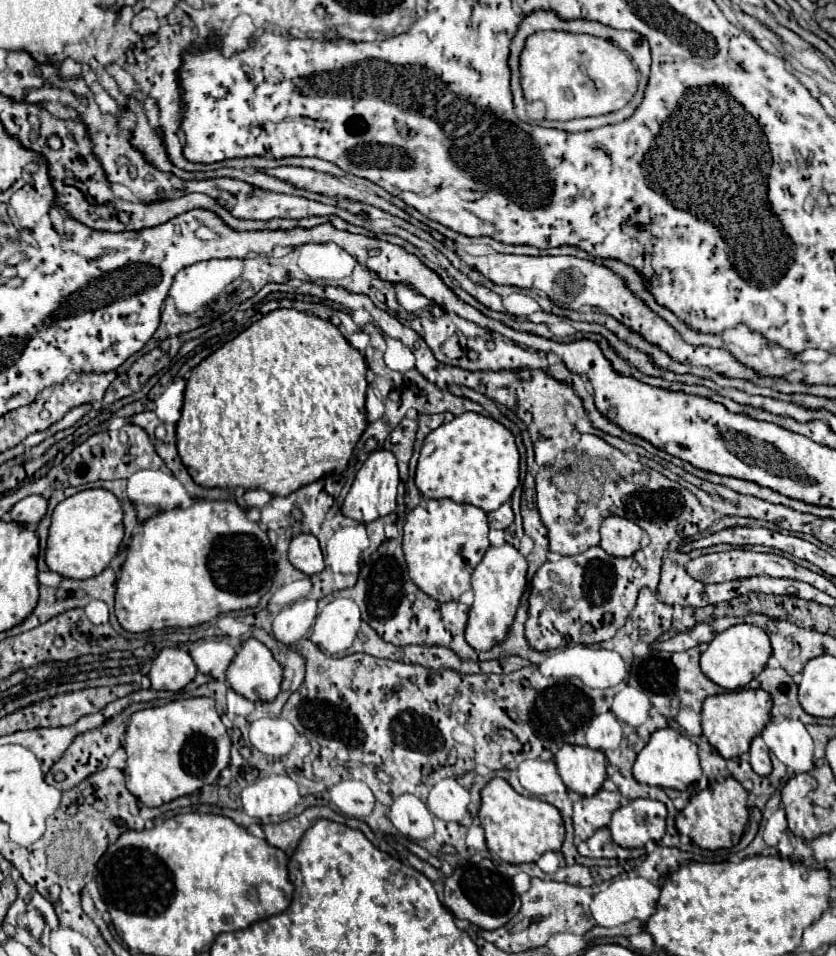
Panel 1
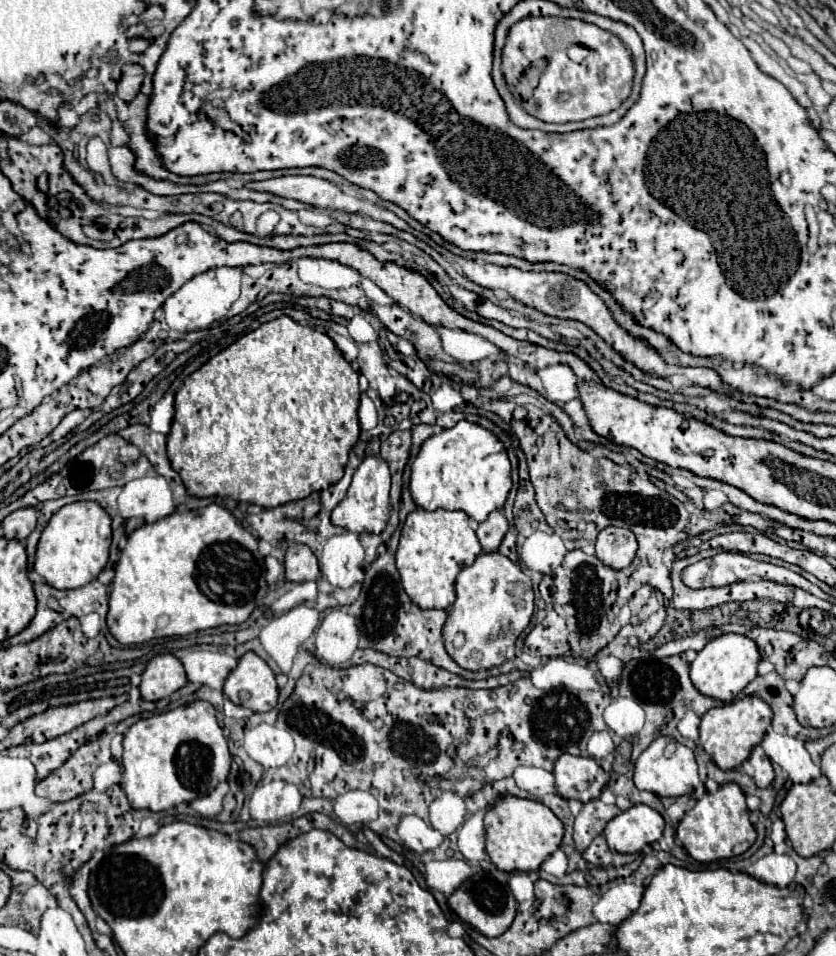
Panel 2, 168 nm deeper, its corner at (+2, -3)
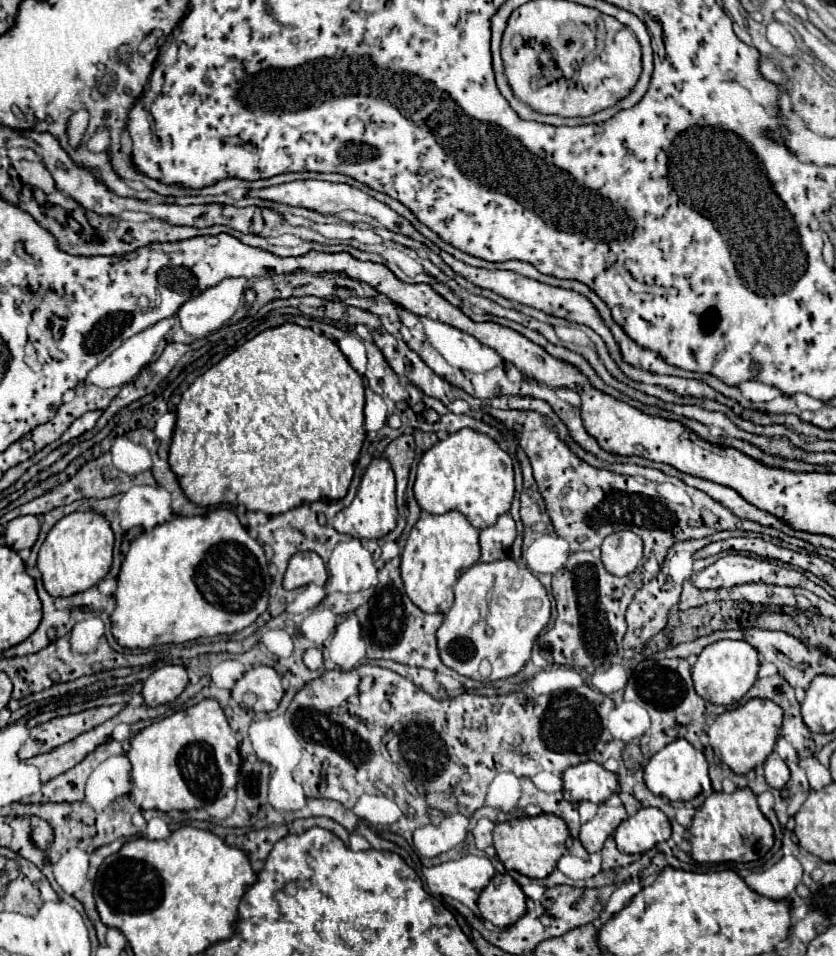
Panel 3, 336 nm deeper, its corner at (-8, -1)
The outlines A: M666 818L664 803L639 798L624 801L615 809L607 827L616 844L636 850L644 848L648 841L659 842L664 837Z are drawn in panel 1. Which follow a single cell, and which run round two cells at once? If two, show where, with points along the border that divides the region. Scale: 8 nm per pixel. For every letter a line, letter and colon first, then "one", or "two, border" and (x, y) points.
A: one

